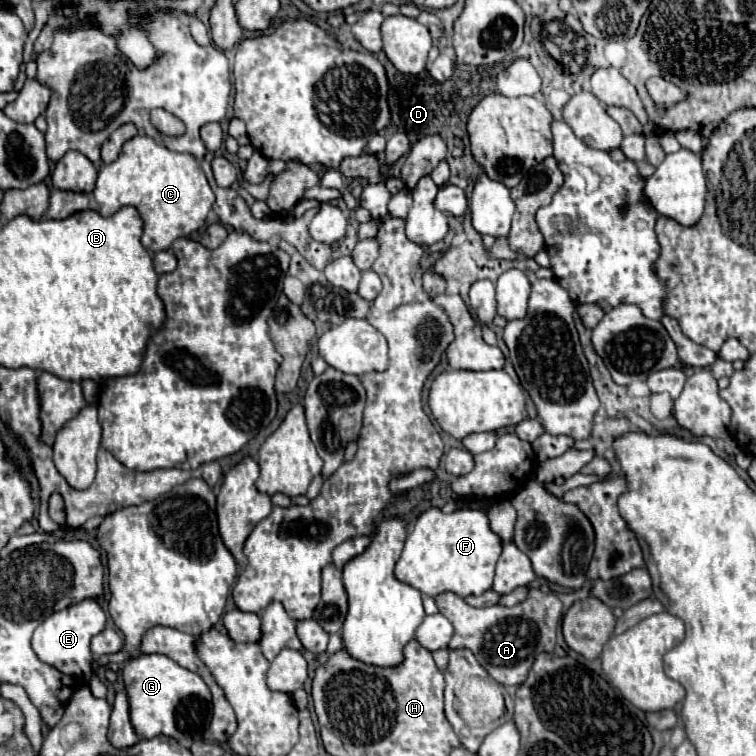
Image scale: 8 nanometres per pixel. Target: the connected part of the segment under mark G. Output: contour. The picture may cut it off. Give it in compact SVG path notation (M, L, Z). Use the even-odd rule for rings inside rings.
M138 655L126 663L122 677L124 677L124 689L128 693L128 701L130 701L130 719L140 739L154 739L158 735L166 735L166 737L178 739L184 745L190 745L202 739L212 719L212 695L208 685L202 681L198 673L192 673L180 667L166 655Z

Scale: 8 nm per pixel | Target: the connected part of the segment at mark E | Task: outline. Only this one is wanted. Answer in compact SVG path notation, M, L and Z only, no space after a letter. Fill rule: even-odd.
M84 599L66 607L64 611L52 613L44 623L40 623L32 635L32 649L40 661L56 667L66 675L82 675L84 679L92 677L92 653L90 639L104 629L106 615L94 599Z

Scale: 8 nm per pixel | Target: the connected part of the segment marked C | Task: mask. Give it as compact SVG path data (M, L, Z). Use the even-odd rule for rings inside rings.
M146 135L132 137L124 143L120 157L100 169L92 195L102 217L114 215L124 205L136 207L144 225L142 245L154 253L170 249L176 239L200 229L214 205L212 189L196 159L170 151Z

